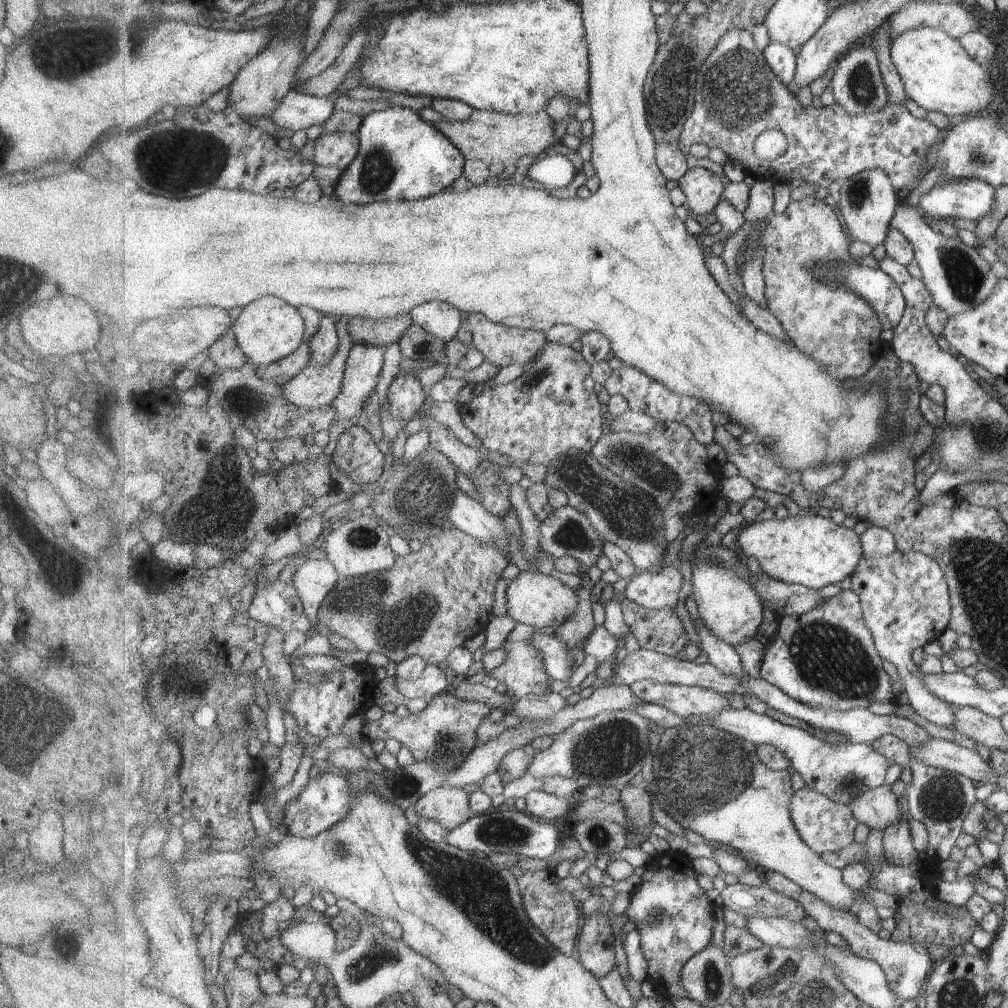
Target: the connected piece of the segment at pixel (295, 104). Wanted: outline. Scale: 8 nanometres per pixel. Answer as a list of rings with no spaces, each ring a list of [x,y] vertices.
[[[293,89],[281,102],[272,120],[280,127],[297,132],[328,125],[337,112],[333,97],[309,95]]]

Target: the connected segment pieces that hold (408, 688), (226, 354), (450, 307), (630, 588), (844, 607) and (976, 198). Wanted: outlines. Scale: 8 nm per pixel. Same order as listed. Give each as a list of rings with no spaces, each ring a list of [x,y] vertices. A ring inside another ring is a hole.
[[[430,665],[419,679],[398,680],[399,687],[408,698],[425,698],[428,701],[446,693],[446,688],[450,686],[446,672],[438,665]]]
[[[234,329],[227,332],[226,336],[220,339],[212,348],[209,348],[208,351],[210,358],[214,360],[220,370],[238,370],[251,361],[242,350]]]
[[[430,301],[416,307],[411,315],[416,325],[422,326],[445,341],[450,341],[460,332],[464,311],[448,301]]]
[[[675,563],[672,567],[666,567],[659,573],[645,573],[640,575],[639,572],[632,578],[632,581],[628,584],[625,594],[626,597],[642,606],[649,607],[650,609],[658,610],[671,610],[674,611],[678,602],[680,602],[680,596],[682,596],[682,588],[684,588],[684,576],[680,566]]]
[[[842,590],[838,596],[827,598],[826,603],[805,615],[782,617],[773,639],[770,646],[764,648],[761,677],[800,702],[813,707],[849,711],[870,708],[874,702],[897,701],[894,683],[884,666],[885,658],[878,650],[873,630],[866,624],[865,605],[856,591]]]
[[[950,179],[938,182],[935,187],[921,196],[918,206],[936,219],[984,219],[997,207],[997,188],[984,179]]]

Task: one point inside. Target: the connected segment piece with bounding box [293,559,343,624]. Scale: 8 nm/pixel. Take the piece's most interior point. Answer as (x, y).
(316, 579)

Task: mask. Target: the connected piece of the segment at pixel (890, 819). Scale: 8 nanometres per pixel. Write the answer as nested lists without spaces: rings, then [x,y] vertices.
[[[882,785],[866,793],[852,807],[861,823],[885,832],[888,827],[900,823],[903,819],[898,798],[892,785]]]

